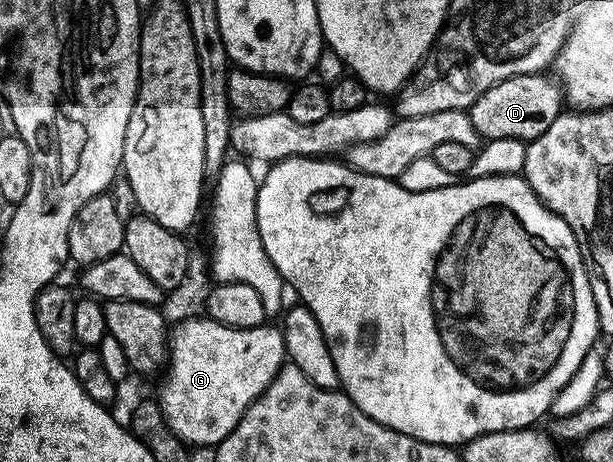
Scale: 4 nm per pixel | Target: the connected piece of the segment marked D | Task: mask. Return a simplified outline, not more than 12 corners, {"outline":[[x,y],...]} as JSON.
{"outline":[[509,77],[469,108],[484,140],[535,139],[565,107],[554,78]]}

